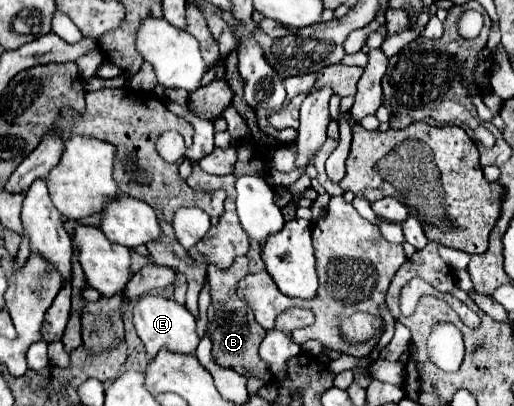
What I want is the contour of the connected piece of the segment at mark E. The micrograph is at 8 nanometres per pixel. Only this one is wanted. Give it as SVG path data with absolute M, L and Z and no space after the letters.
M145 294L145 296L137 298L133 302L133 324L135 324L135 330L141 338L141 342L147 348L149 356L155 356L161 346L169 348L171 352L191 354L191 352L195 352L195 348L199 344L199 338L195 332L195 318L191 316L191 312L185 306L177 304L175 300L169 300L163 296Z

